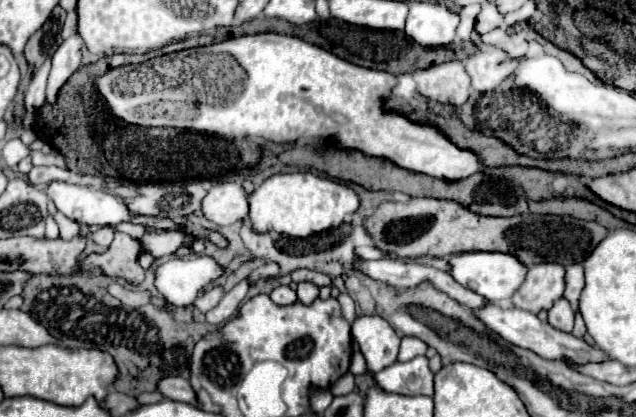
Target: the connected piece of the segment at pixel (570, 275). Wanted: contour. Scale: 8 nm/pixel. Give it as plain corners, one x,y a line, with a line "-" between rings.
570,264
570,266
564,266
566,270
566,290
564,290
564,296
570,300
572,308
578,310
578,296
584,288
584,274
582,274
582,266
580,264

